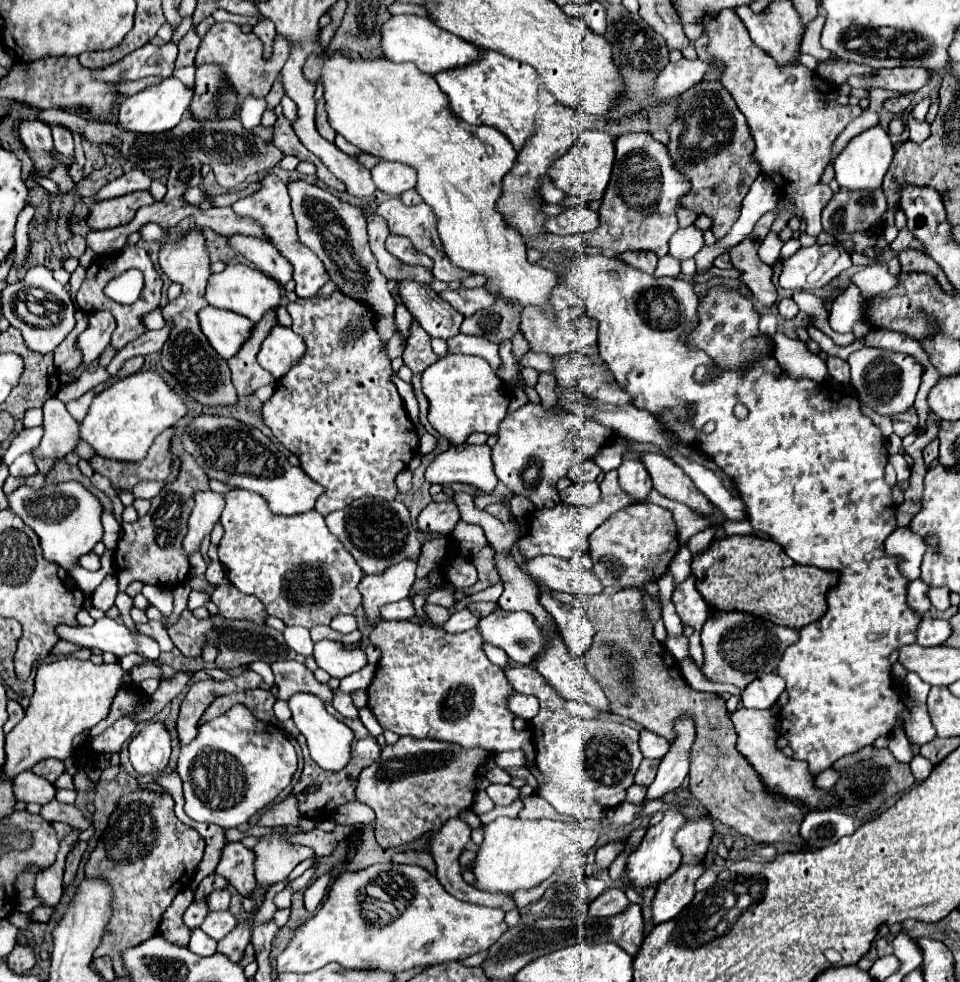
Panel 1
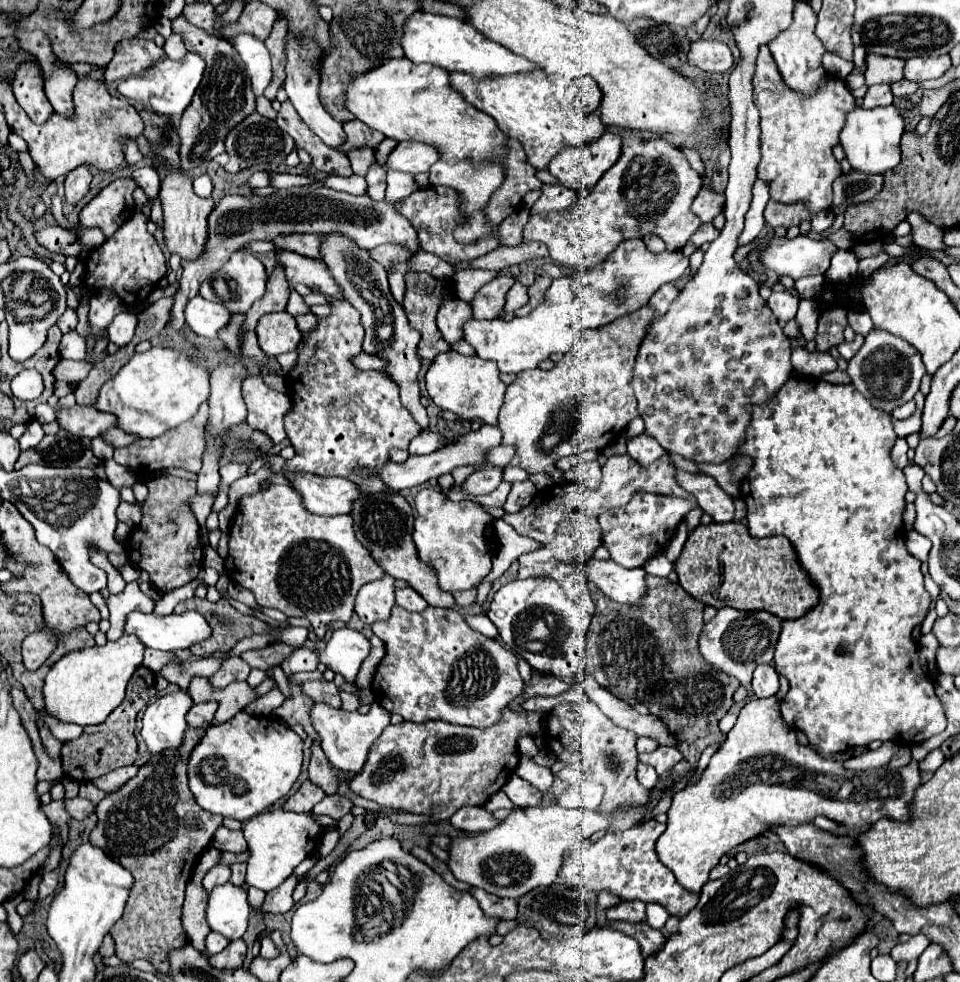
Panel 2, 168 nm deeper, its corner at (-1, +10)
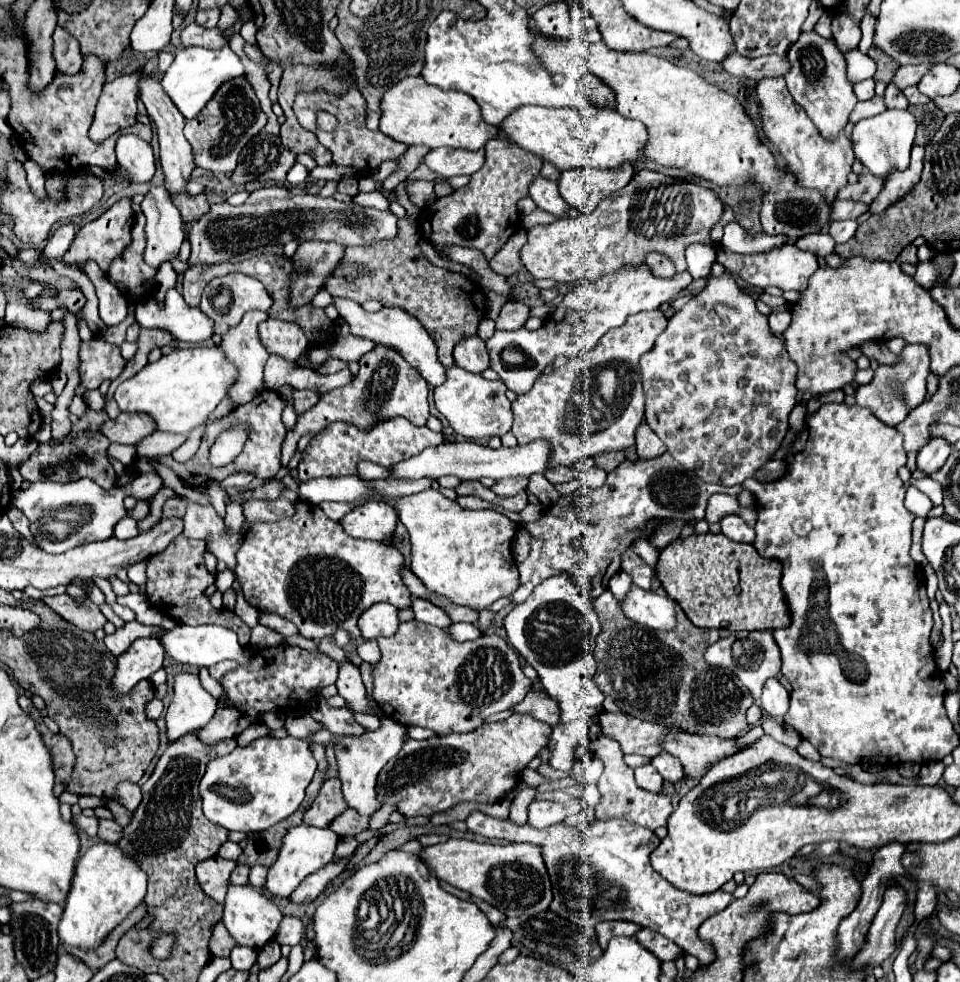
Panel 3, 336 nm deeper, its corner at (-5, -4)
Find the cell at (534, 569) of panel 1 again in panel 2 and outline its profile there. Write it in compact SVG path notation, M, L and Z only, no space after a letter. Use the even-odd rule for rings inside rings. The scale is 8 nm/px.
M593 559L585 571L589 573L589 581L593 581L603 591L603 595L623 605L639 603L649 589L645 583L647 573L641 567L625 569L615 561Z

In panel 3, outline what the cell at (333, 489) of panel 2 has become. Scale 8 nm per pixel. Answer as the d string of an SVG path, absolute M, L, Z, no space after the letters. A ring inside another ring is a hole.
M369 501L365 505L357 505L339 521L347 535L373 541L389 539L395 531L395 523L397 513L385 501Z

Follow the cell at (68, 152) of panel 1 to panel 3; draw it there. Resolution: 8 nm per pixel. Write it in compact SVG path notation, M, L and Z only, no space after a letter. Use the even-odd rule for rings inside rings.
M57 27L53 33L53 59L57 63L57 73L63 75L77 75L83 65L77 39L73 39L63 27Z

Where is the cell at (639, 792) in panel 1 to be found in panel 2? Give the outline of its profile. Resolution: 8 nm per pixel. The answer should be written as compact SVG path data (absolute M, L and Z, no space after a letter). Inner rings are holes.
M639 763L639 765L637 765L637 779L639 779L639 783L641 783L643 787L647 787L647 789L653 789L653 787L657 785L657 779L659 779L659 775L655 773L655 769L653 769L651 765Z

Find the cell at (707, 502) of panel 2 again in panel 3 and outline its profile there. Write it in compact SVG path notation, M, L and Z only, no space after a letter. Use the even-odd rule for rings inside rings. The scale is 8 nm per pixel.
M735 513L725 515L721 517L719 525L721 525L721 533L725 533L729 539L741 541L741 543L753 543L753 529L747 527L747 523L739 515Z

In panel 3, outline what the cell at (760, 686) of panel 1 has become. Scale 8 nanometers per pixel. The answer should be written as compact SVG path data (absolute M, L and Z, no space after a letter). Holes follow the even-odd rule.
M769 679L765 683L763 695L761 695L761 707L773 717L783 717L787 713L789 693L777 679Z

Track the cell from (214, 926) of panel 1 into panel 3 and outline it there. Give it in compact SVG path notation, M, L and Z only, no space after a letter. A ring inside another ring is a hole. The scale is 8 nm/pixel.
M251 885L229 887L225 903L223 903L223 919L221 921L237 945L253 947L255 951L261 949L269 939L273 939L281 919L283 919L283 915L277 909L277 905L271 899L267 899L265 895L261 895L259 889L255 889Z

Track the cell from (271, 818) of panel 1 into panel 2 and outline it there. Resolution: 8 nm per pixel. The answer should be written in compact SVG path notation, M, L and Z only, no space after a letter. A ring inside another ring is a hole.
M305 781L305 783L299 787L299 791L285 801L283 809L295 811L295 813L309 813L309 811L313 809L313 805L317 805L323 797L325 797L323 789L319 789L319 787L313 785L311 781Z

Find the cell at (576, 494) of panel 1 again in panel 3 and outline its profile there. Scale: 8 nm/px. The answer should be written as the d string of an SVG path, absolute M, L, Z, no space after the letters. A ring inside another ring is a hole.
M591 467L591 469L585 471L585 475L583 475L583 485L591 487L591 489L599 489L599 487L603 487L605 479L607 479L607 473L605 473L603 469Z

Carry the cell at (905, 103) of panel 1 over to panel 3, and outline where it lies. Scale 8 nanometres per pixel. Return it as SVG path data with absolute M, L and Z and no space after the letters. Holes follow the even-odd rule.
M907 87L907 89L903 89L903 95L907 97L909 105L923 105L923 103L929 103L929 97L921 95L921 93L917 91L917 87Z

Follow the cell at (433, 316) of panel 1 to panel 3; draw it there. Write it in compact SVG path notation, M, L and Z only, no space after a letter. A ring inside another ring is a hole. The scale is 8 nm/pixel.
M479 335L461 337L461 341L453 349L453 357L455 357L455 365L471 373L481 373L489 367L489 355L485 349L485 341Z

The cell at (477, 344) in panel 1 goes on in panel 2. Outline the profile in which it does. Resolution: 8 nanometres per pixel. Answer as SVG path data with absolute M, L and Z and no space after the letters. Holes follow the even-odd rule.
M625 239L621 241L621 245L617 245L617 249L597 267L589 267L589 269L581 269L577 271L577 275L567 275L567 277L559 277L553 279L551 287L545 293L545 301L531 311L527 317L515 317L511 321L507 319L493 319L493 321L479 321L479 319L471 319L465 323L465 341L471 343L477 351L477 355L481 359L491 359L499 365L501 373L521 373L527 369L537 367L543 359L547 359L551 353L567 353L567 349L571 347L575 335L583 329L599 329L619 317L625 317L629 311L637 311L645 305L645 301L649 301L649 297L665 283L673 283L677 281L689 267L689 259L681 253L681 251L663 251L663 253L651 253L643 239ZM621 285L625 285L625 301L621 301L621 305L613 305L613 301L609 301L609 293L613 289L621 289Z

